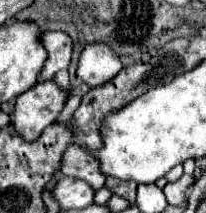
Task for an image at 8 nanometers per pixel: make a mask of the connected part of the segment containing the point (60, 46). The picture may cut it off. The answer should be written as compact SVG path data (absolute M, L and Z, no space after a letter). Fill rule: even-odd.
M59 30L45 32L41 40L49 54L45 60L43 72L41 72L41 80L51 80L57 70L63 70L69 66L71 52L73 52L73 40L71 36L67 36L67 32L59 32Z

